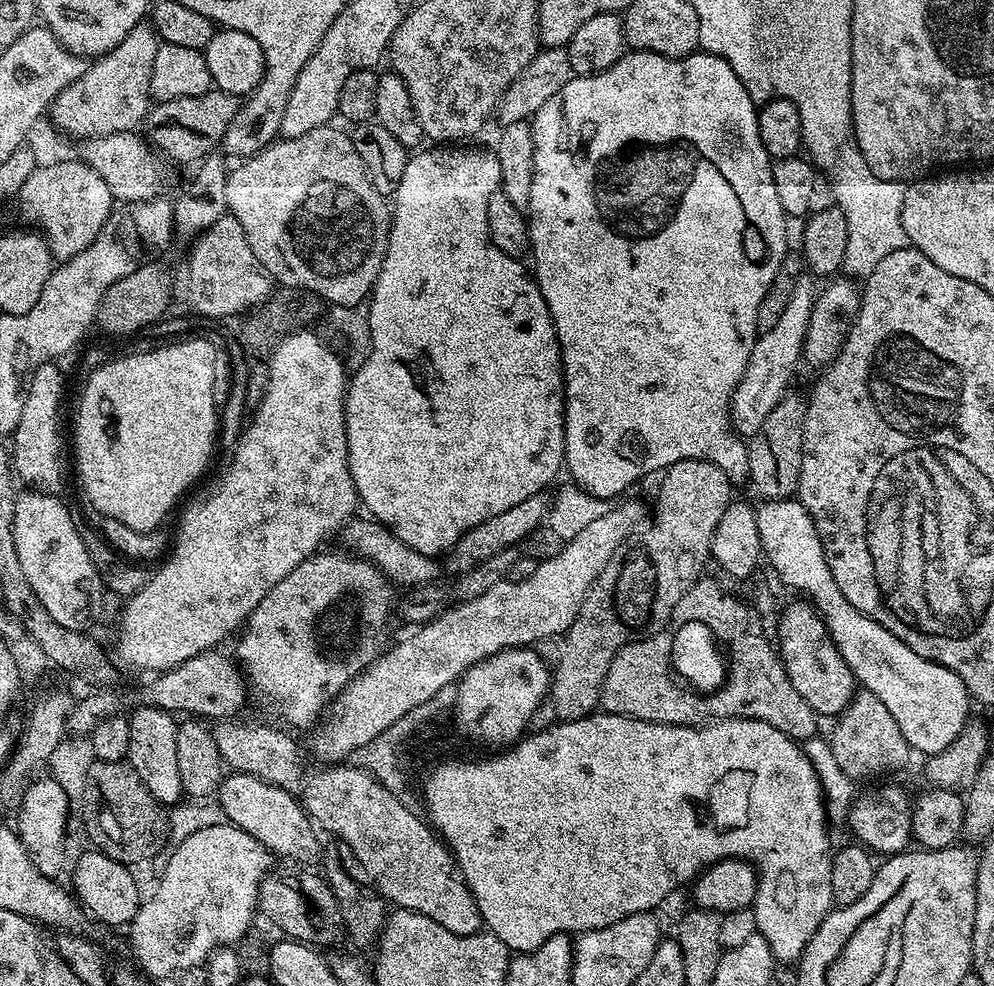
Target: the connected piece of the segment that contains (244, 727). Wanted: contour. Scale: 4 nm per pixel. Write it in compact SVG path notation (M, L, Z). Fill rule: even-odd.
M232 718L217 723L214 728L218 754L232 772L245 772L254 778L277 784L295 793L300 784L300 750L284 732L264 724L235 724Z

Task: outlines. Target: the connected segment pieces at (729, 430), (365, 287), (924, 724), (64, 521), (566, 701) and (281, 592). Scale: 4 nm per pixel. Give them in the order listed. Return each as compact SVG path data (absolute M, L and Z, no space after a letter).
M703 50L691 52L680 60L671 60L665 56L659 56L653 52L629 51L620 57L614 66L610 66L601 72L595 72L592 76L573 75L571 80L554 94L554 98L547 100L538 109L535 116L530 120L532 133L534 134L534 182L530 186L530 202L526 209L528 221L528 243L530 245L530 260L536 263L534 268L534 279L546 306L550 310L552 325L556 331L556 341L560 347L560 361L564 367L564 464L566 472L569 472L577 480L583 491L596 499L611 501L618 494L618 486L632 480L633 474L648 472L649 466L669 464L677 460L694 460L717 464L726 474L726 478L733 486L740 486L748 480L750 470L750 458L747 447L742 446L741 437L737 436L730 421L732 419L732 395L746 370L746 362L750 362L750 350L754 350L754 342L757 338L756 319L758 318L758 305L766 290L770 290L770 282L774 282L774 274L778 274L778 266L784 261L784 256L790 250L788 244L789 221L784 215L782 206L778 203L778 194L774 191L774 178L772 177L773 159L769 156L766 146L760 137L760 118L758 115L758 104L750 98L750 94L734 70L721 56L715 56Z
M325 126L309 130L307 134L302 134L299 138L290 138L289 140L280 138L275 142L268 144L261 152L255 152L253 156L247 157L237 168L233 167L228 173L226 182L226 206L228 212L242 226L246 238L250 242L250 250L266 266L266 270L271 274L273 281L282 283L289 289L300 289L304 292L313 292L315 296L320 297L321 301L332 303L332 306L350 308L353 304L363 304L369 299L372 287L376 285L378 274L382 270L382 262L386 258L386 246L388 245L388 235L392 229L392 218L390 215L390 204L384 201L385 193L377 185L373 184L362 158L358 158L358 150L354 150L354 142L347 131L343 132L340 128Z
M789 498L786 500L766 500L755 505L756 521L758 522L758 538L760 539L760 551L766 564L776 571L776 576L788 588L793 588L796 592L805 592L807 599L813 608L820 613L824 619L824 625L828 631L828 636L838 646L846 666L854 674L857 685L861 689L874 694L876 698L890 710L891 717L894 718L902 737L905 738L911 751L918 754L924 752L925 757L938 755L940 751L946 750L959 736L964 724L970 719L968 704L970 697L962 678L954 674L954 670L946 670L946 666L930 662L922 658L922 654L914 654L906 642L894 638L886 626L882 626L874 618L864 615L864 613L854 607L838 590L838 582L830 574L830 566L826 562L826 554L822 546L822 538L818 538L818 530L814 526L814 518L806 510L806 506L800 504L799 499Z
M24 490L16 496L16 505L12 515L12 529L14 530L14 546L18 549L18 562L22 565L22 574L26 574L26 582L30 582L30 590L46 606L46 614L58 622L58 626L87 629L100 599L106 596L105 589L100 582L98 570L94 570L94 562L90 562L90 554L80 537L77 521L72 521L68 508L56 494L49 494L39 490Z
M616 558L606 562L598 578L593 579L590 590L584 592L582 606L578 606L578 618L574 618L559 641L560 657L556 660L556 668L554 664L550 672L550 704L552 700L552 712L557 721L581 720L600 708L600 691L610 670L610 662L614 662L618 650L630 642L629 633L612 605L620 566L621 561Z
M317 551L316 555L303 560L298 566L294 566L294 570L290 570L290 574L286 574L286 578L282 578L282 582L278 582L278 586L274 586L266 594L266 598L262 598L262 602L258 602L258 606L248 615L247 620L242 625L242 631L239 633L240 641L236 644L236 652L234 656L242 665L243 675L252 683L252 688L258 695L274 700L277 703L276 712L288 724L293 724L296 728L311 729L325 715L326 709L335 700L336 695L350 683L359 672L363 672L365 668L370 667L381 654L389 647L388 640L388 623L391 622L392 616L388 611L392 608L392 591L393 585L387 576L382 575L376 568L376 565L363 560L361 556L349 554L347 551L340 552L324 552Z

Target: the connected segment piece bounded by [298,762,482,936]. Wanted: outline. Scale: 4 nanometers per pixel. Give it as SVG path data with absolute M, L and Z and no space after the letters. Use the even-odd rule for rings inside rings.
M341 762L335 766L321 767L321 772L308 776L298 791L298 799L304 805L313 825L333 832L346 847L352 851L360 868L372 879L371 887L385 901L391 902L396 908L414 910L418 914L426 914L426 918L434 918L438 926L446 926L448 932L459 936L469 936L481 931L480 911L474 902L474 896L464 881L456 857L449 852L447 845L423 819L420 820L400 801L401 797L392 789L381 784L371 772L359 766L347 768Z

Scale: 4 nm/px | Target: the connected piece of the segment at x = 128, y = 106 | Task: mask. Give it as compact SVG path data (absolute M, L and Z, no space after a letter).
M151 23L136 24L118 46L95 57L78 82L70 82L70 86L58 94L50 109L53 122L66 135L77 136L80 142L139 129L154 104L150 74L154 71L154 54L158 54L161 43Z

